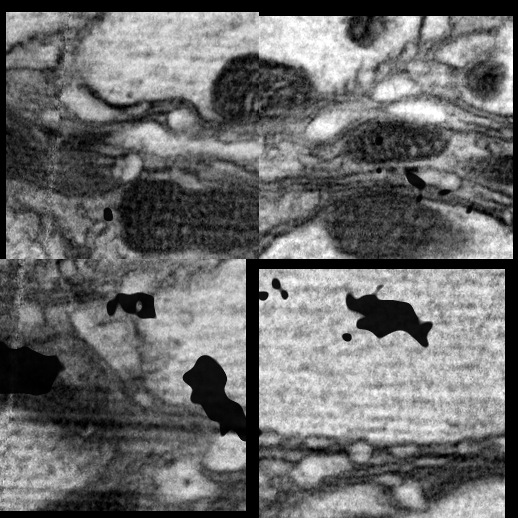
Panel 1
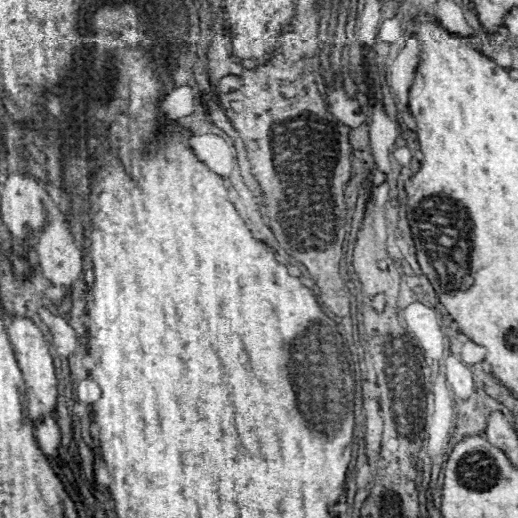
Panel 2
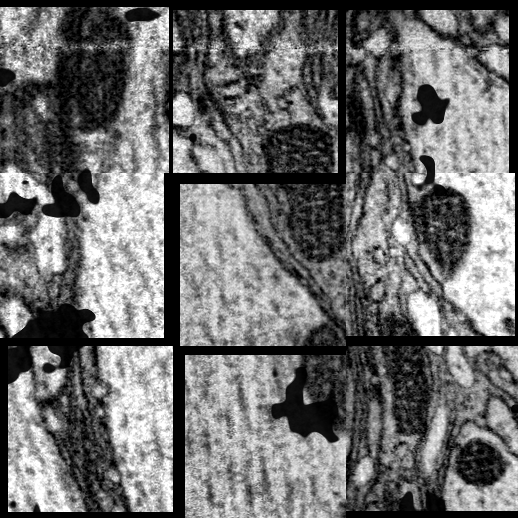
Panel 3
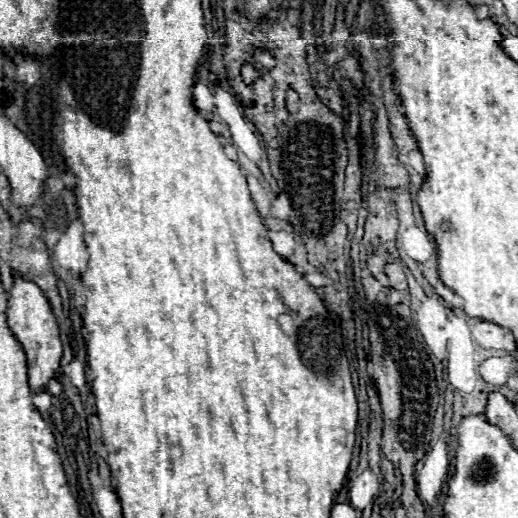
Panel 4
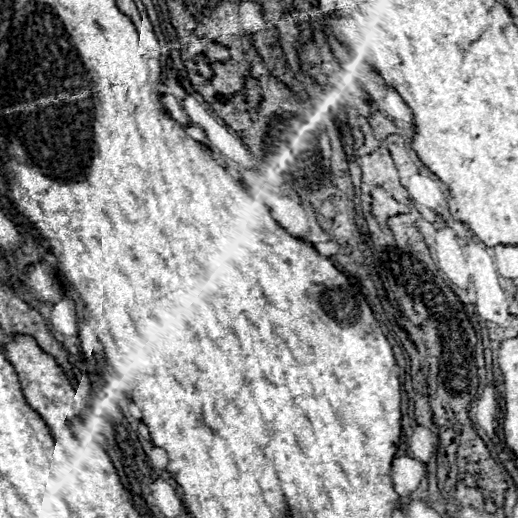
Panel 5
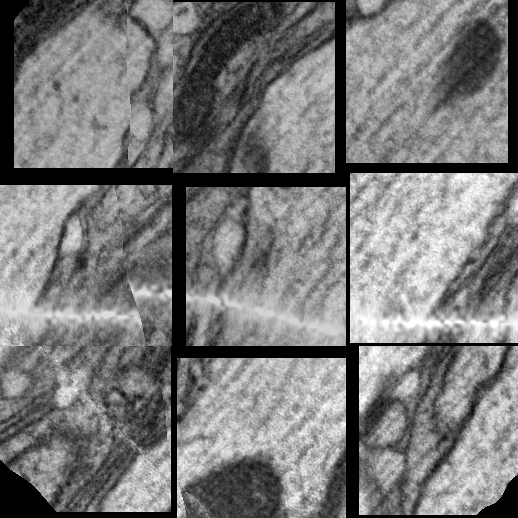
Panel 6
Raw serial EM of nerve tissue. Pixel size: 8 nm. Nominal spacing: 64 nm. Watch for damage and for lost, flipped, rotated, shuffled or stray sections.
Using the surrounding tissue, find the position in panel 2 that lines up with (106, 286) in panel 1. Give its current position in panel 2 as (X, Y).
(211, 124)

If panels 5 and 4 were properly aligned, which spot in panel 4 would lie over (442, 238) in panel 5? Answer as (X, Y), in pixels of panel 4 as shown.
(430, 298)

